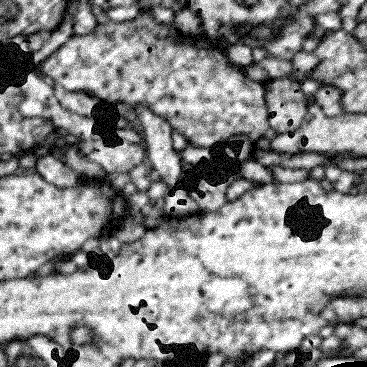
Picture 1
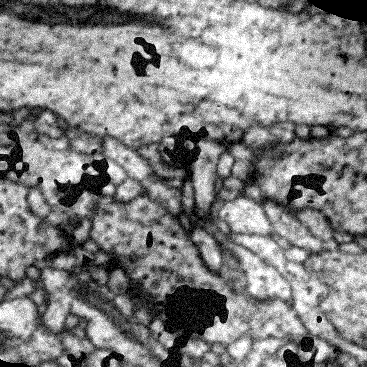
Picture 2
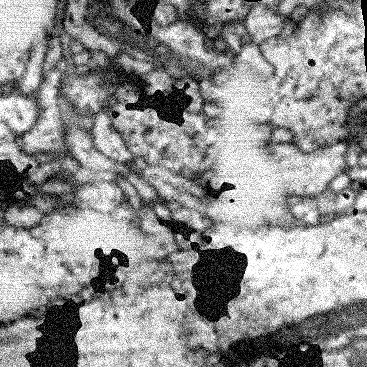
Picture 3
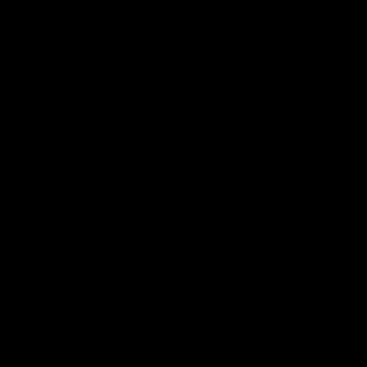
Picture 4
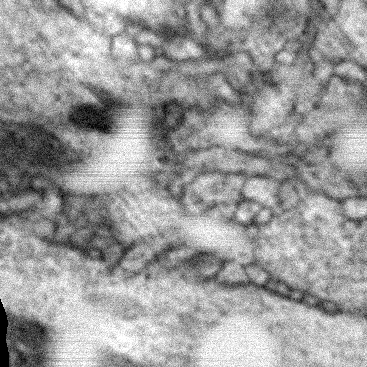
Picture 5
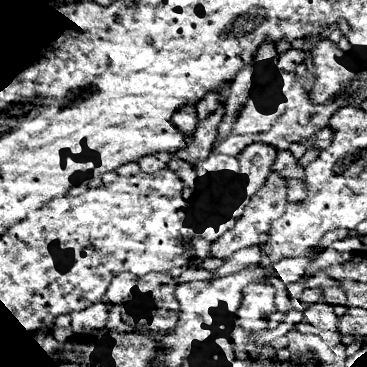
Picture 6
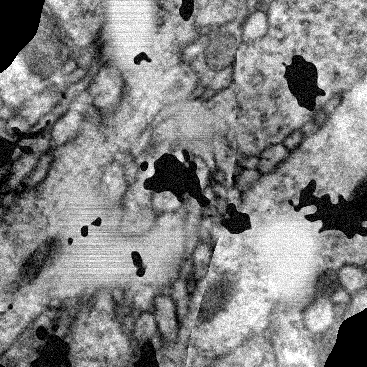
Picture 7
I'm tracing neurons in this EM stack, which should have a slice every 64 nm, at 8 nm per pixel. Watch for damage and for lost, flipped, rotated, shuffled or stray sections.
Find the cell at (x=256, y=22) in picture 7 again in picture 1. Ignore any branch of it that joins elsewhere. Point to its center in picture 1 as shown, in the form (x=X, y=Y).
(x=51, y=171)

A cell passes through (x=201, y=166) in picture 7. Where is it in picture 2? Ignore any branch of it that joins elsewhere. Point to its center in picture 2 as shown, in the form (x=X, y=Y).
(x=232, y=188)

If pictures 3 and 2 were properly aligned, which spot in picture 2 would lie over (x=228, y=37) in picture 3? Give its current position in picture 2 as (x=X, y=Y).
(x=60, y=318)

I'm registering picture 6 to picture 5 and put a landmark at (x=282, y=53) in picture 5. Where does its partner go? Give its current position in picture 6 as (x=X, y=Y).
(x=284, y=345)

